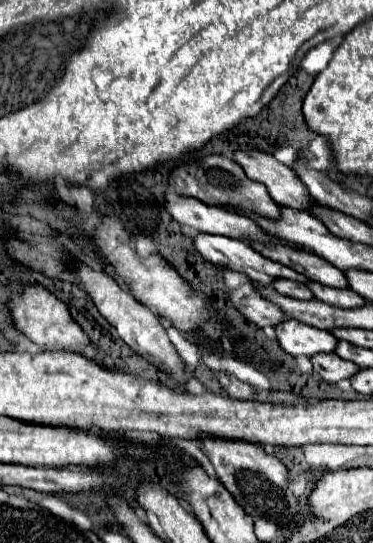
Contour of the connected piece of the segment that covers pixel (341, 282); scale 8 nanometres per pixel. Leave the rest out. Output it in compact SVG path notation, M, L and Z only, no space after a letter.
M249 242L253 250L263 254L265 258L271 258L275 262L281 262L283 266L289 266L297 270L299 274L305 274L309 280L321 282L325 286L333 288L349 288L345 274L335 268L333 264L325 262L317 254L293 246L283 246L283 244L263 244L263 242Z

